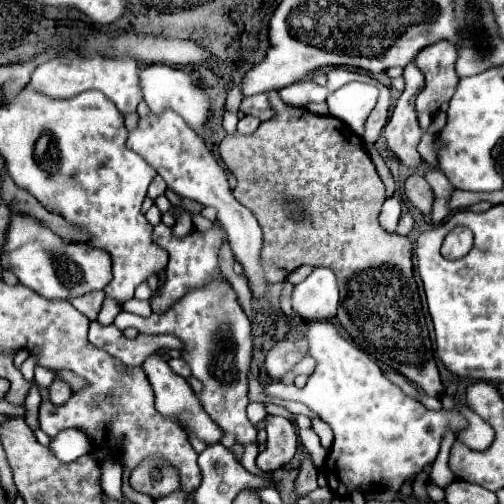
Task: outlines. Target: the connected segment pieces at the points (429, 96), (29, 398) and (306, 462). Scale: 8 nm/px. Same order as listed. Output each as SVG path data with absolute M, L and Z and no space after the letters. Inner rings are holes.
M438 41L418 53L414 59L416 67L424 73L426 85L416 99L416 111L434 115L442 103L448 103L456 91L460 77L456 75L454 45L448 41Z
M32 381L32 387L26 395L26 407L28 407L28 417L26 417L26 423L34 429L38 425L38 407L42 403L42 397L40 397L40 387Z
M306 455L306 457L302 459L302 463L300 463L300 475L298 475L298 479L296 479L296 495L302 497L302 495L314 491L314 489L318 487L316 477L318 477L318 471L316 471L312 459Z

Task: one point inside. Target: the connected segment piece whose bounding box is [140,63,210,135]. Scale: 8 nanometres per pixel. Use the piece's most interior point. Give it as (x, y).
(163, 86)

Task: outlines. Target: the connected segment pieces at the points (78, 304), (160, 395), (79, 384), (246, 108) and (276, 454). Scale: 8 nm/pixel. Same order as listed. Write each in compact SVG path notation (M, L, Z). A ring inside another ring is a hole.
M92 291L88 295L80 295L76 299L72 299L70 303L80 311L84 313L90 321L94 321L102 309L102 301L104 301L104 291Z
M152 353L144 365L142 365L144 373L148 375L148 381L152 383L152 391L156 395L156 409L164 415L164 417L170 417L170 419L176 419L180 421L180 427L184 427L186 431L190 431L196 439L212 445L212 443L220 443L220 439L224 437L224 431L210 419L208 413L204 413L202 409L202 403L198 401L196 393L192 391L192 387L188 385L188 381L180 375L176 375L174 371L170 371L168 363L160 359L158 353Z
M68 370L56 371L55 379L67 382L74 392L83 389L87 385L82 378Z
M260 93L260 95L254 95L254 97L246 97L242 101L242 105L240 105L240 111L248 113L248 115L254 115L260 121L268 121L272 117L272 107L268 103L266 93Z
M276 415L266 417L266 433L268 443L266 449L258 455L258 467L262 471L276 471L294 457L298 447L298 435L288 419Z

